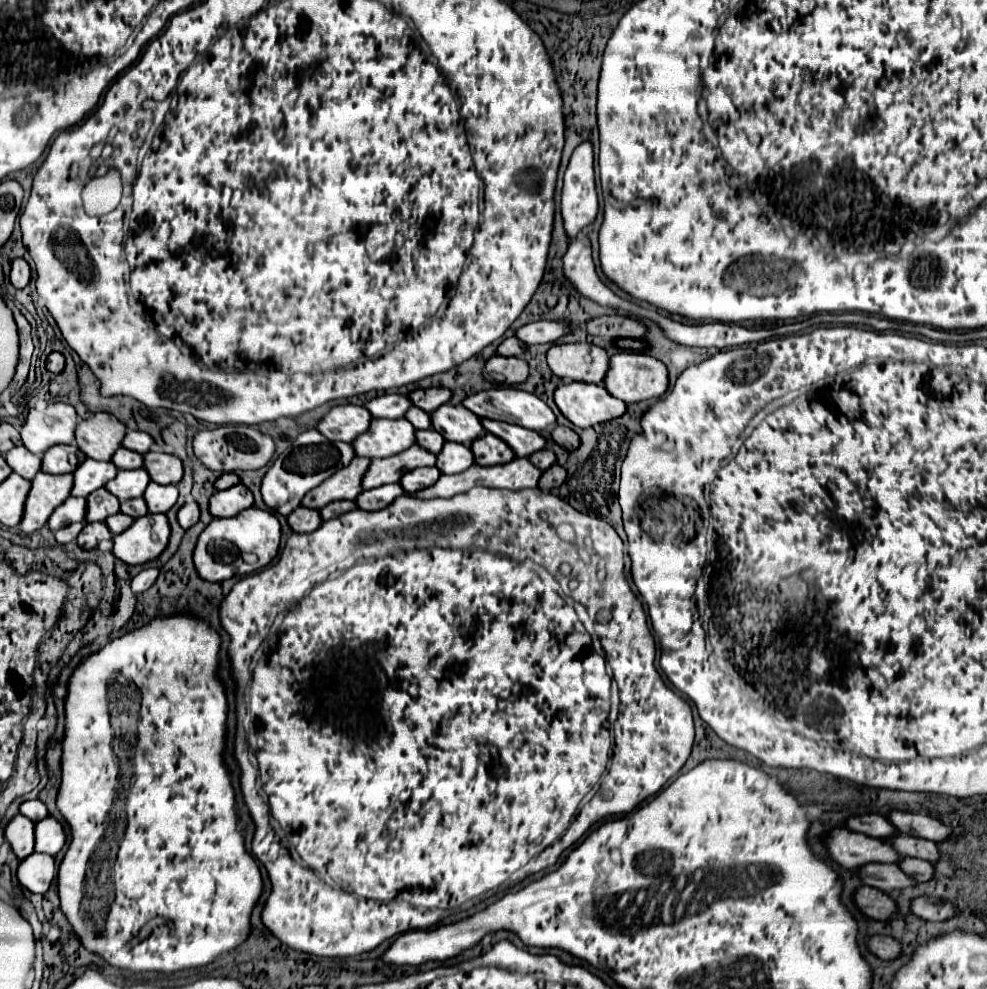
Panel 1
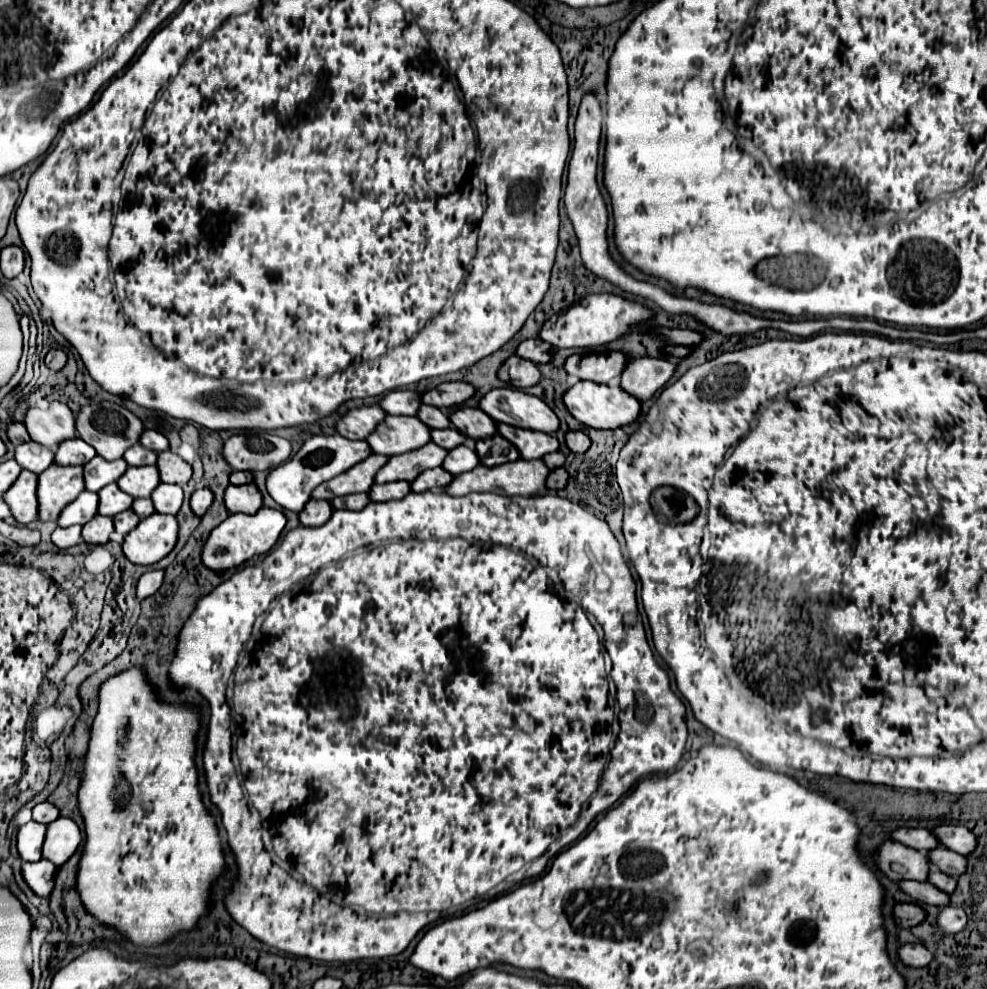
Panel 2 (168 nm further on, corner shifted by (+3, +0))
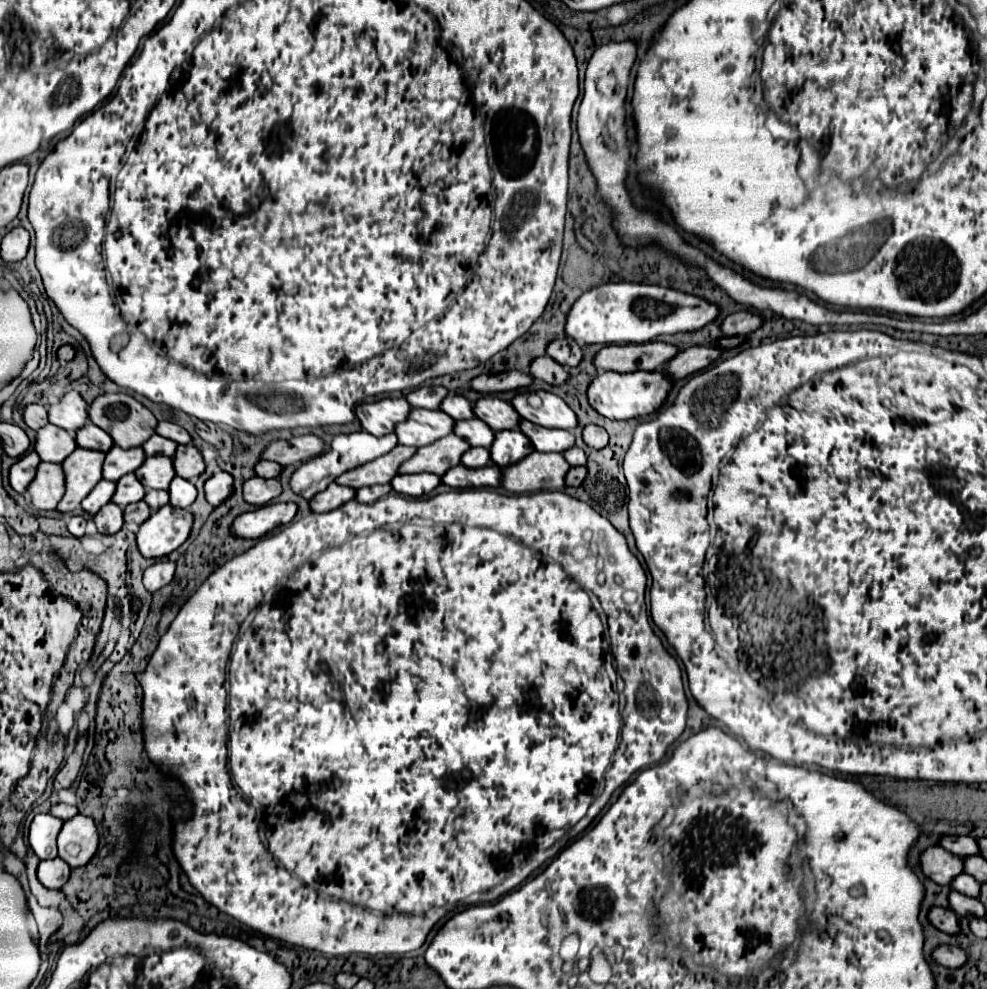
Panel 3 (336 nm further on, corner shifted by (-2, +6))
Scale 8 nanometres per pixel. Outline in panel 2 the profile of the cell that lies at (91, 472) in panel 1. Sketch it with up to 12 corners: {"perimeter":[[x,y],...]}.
{"perimeter":[[93,457],[85,465],[85,487],[99,491],[115,483],[127,461]]}

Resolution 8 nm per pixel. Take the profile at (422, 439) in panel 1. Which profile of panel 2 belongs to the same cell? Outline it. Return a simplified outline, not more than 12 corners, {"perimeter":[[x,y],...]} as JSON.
{"perimeter":[[453,427],[433,429],[431,439],[445,449],[469,443]]}

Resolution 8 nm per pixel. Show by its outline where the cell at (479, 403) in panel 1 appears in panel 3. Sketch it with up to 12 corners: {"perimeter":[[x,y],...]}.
{"perimeter":[[538,391],[542,407],[526,393],[510,403],[522,419],[548,429],[576,427],[574,411],[560,397]]}

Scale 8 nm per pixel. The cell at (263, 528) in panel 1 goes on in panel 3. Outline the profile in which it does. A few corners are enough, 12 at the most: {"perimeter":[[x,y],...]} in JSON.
{"perimeter":[[296,503],[246,511],[230,525],[236,539],[260,539],[296,515]]}

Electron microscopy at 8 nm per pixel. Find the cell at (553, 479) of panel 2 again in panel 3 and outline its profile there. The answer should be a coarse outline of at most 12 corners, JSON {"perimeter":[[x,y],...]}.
{"perimeter":[[570,467],[564,481],[568,487],[580,487],[586,467]]}

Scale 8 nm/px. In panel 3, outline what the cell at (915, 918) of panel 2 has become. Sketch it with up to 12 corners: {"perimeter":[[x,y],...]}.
{"perimeter":[[930,907],[928,921],[936,929],[958,933],[952,909]]}

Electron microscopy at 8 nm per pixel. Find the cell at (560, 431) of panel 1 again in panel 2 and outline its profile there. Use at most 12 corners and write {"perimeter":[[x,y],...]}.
{"perimeter":[[569,431],[565,441],[573,453],[585,453],[591,439],[583,431]]}

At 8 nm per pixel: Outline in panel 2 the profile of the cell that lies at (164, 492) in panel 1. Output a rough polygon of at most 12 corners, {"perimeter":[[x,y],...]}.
{"perimeter":[[161,483],[151,495],[157,513],[171,513],[183,505],[181,485]]}

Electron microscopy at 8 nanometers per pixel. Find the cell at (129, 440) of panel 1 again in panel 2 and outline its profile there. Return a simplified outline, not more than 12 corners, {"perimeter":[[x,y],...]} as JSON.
{"perimeter":[[145,429],[141,443],[153,451],[167,451],[163,433]]}

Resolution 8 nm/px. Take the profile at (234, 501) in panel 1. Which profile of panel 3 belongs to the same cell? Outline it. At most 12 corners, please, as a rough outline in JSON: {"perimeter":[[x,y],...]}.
{"perimeter":[[276,479],[244,481],[244,501],[268,505],[280,495]]}

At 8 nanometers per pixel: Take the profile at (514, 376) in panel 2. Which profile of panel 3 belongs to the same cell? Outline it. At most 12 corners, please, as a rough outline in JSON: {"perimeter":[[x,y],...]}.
{"perimeter":[[552,357],[530,361],[528,373],[550,385],[568,379],[568,371]]}

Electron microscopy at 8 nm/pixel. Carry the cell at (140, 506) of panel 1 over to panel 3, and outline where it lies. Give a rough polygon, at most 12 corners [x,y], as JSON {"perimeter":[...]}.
{"perimeter":[[148,489],[144,501],[152,511],[168,503],[168,491]]}

